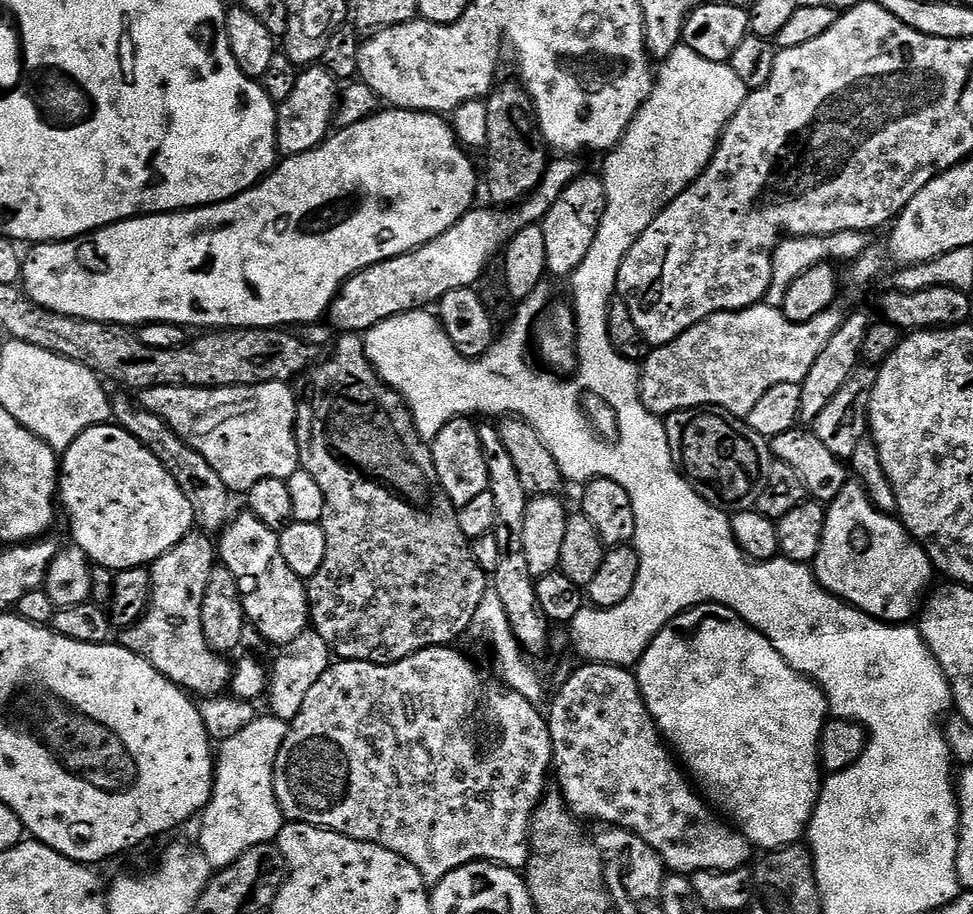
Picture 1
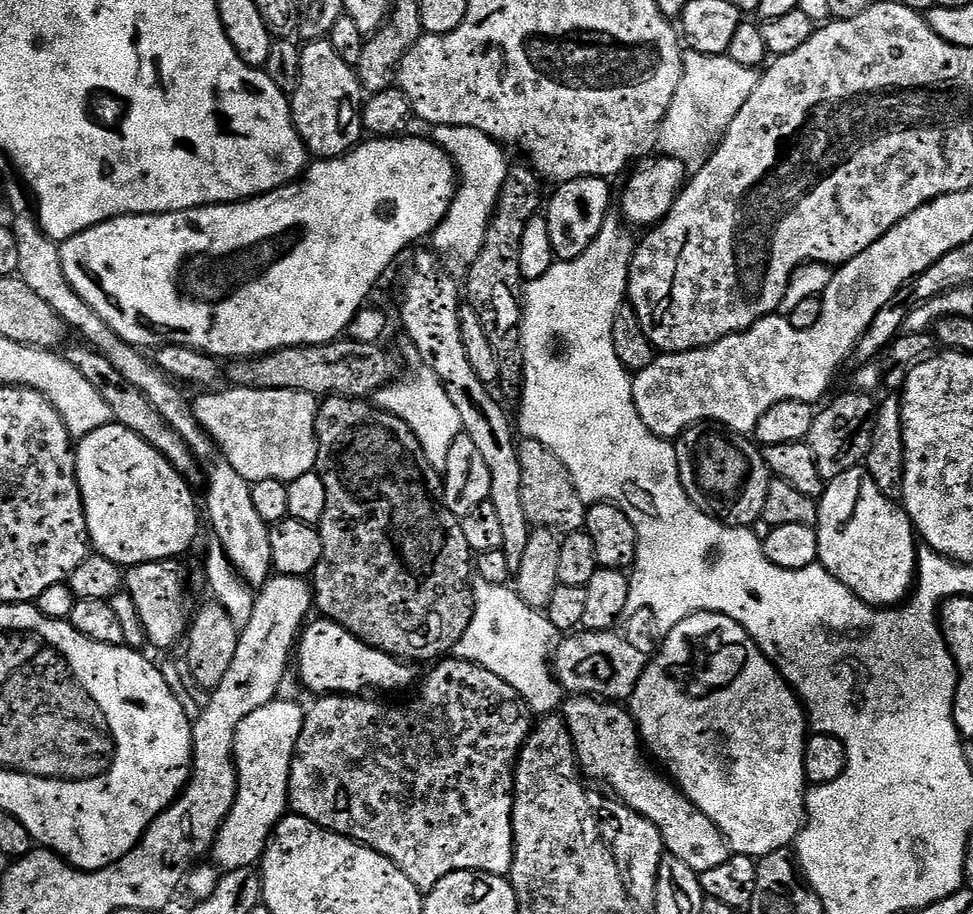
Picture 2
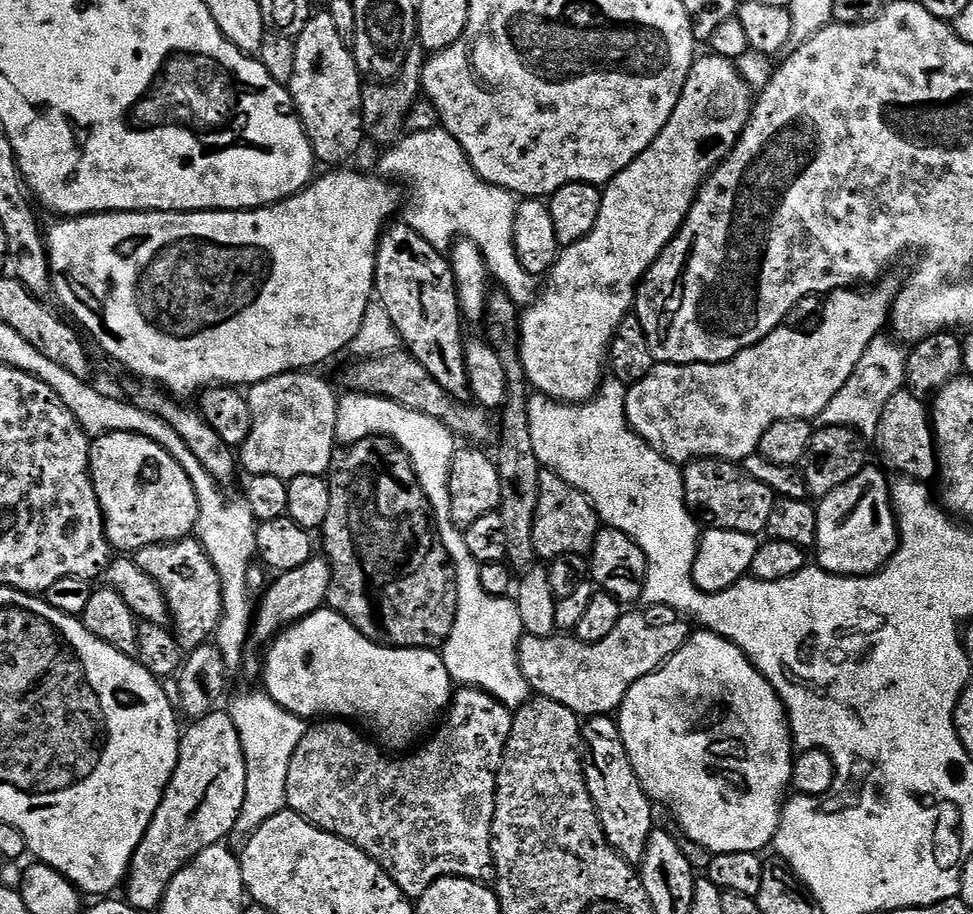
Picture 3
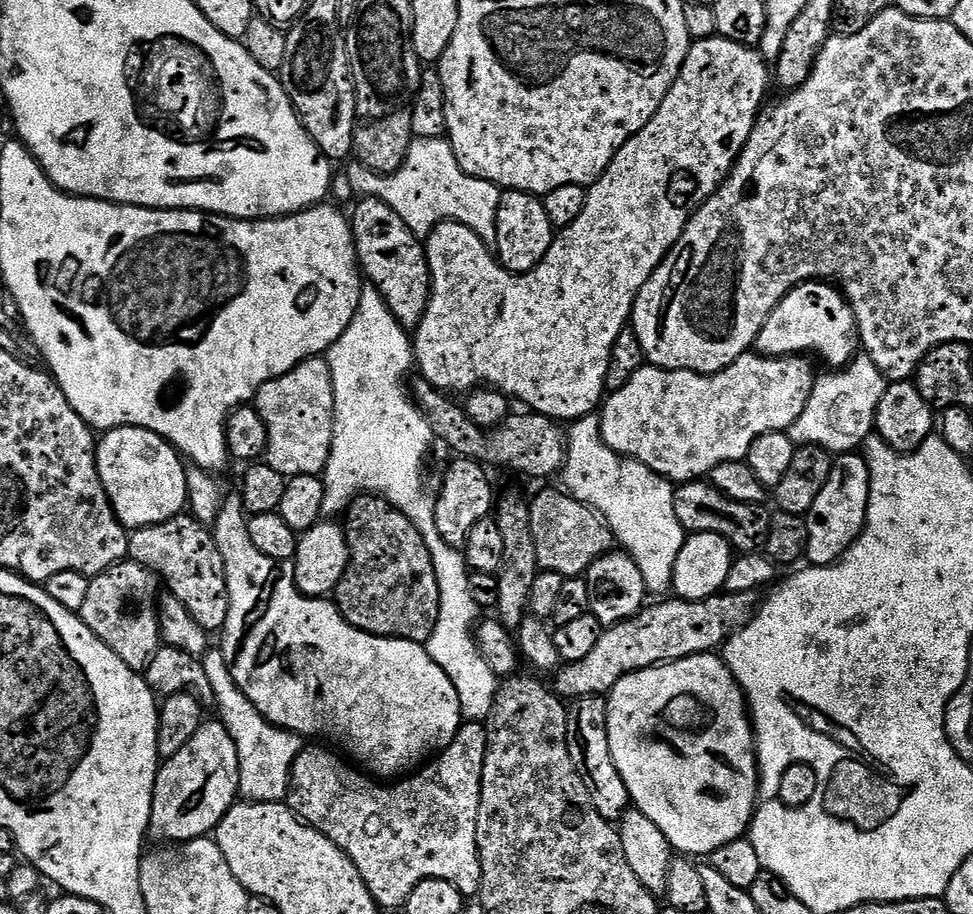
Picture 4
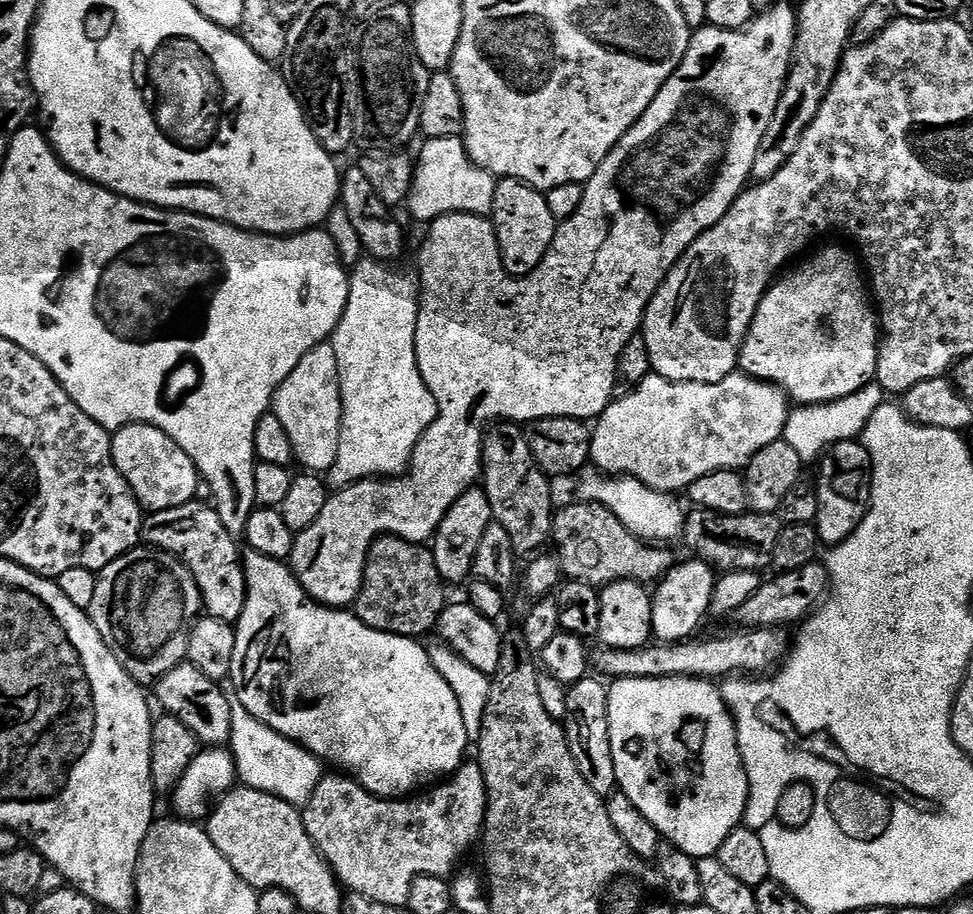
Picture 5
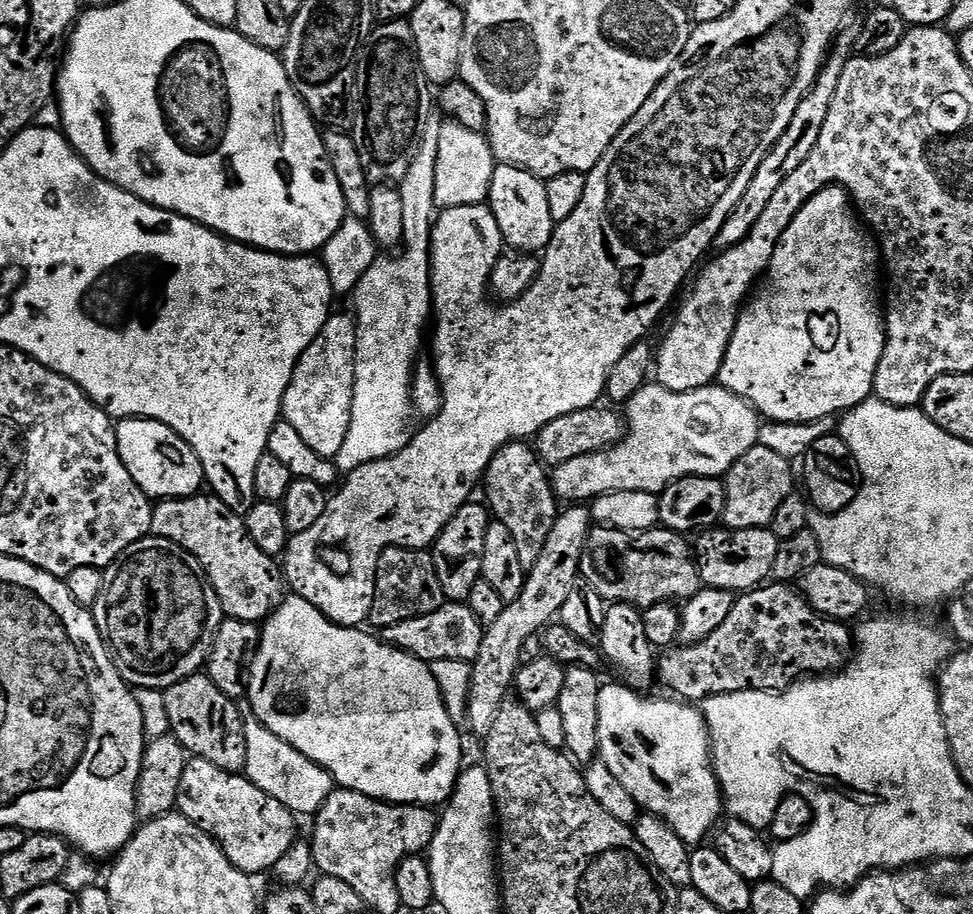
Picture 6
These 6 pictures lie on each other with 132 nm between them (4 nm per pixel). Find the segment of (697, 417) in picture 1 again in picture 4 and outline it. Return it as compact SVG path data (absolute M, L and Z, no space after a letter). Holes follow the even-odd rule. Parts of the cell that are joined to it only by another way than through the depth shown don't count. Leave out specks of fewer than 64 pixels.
M688 482L679 489L676 512L685 529L693 533L709 532L722 535L740 554L756 554L767 545L774 529L769 509L763 504L743 504L723 496L708 482ZM684 488L684 489L683 489Z

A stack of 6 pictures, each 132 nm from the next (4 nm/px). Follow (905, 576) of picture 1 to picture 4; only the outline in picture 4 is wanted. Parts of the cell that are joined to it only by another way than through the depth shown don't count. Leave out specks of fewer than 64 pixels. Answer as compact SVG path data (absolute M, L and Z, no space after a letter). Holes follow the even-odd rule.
M848 454L841 460L844 461L839 461L838 468L842 475L820 495L806 520L806 560L812 566L831 566L843 560L849 548L860 539L860 534L865 531L868 523L868 506L872 499L872 471L863 455Z

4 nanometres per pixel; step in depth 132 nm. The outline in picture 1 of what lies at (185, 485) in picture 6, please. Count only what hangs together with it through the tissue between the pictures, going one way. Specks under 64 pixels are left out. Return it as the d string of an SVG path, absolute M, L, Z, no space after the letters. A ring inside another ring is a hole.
M115 422L87 428L62 453L58 500L72 523L71 543L81 548L92 564L113 570L152 565L159 556L178 546L194 528L190 502L178 490L178 482L170 478L166 466L162 466L152 451Z

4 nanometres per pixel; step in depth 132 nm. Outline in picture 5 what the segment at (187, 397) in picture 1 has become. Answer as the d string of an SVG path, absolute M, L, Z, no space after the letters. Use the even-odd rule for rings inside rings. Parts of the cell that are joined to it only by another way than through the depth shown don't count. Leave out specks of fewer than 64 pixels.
M325 342L314 346L294 370L276 388L271 411L282 422L290 438L293 457L305 464L305 469L326 474L334 466L338 455L340 427L343 424L344 400L340 393L337 355L334 346Z

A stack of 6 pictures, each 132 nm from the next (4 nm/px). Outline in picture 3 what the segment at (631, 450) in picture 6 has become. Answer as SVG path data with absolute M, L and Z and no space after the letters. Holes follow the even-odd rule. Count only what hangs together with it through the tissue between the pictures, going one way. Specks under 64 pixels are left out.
M884 278L879 281L869 292L860 292L859 287L839 288L836 292L831 293L827 297L828 300L824 304L824 321L807 336L804 332L795 332L789 326L781 326L775 328L774 331L766 338L762 338L754 346L750 346L746 350L742 350L734 358L730 358L721 364L662 364L657 363L651 370L650 374L646 374L646 378L642 378L638 383L628 388L628 397L626 398L626 419L628 426L633 428L637 434L644 439L644 443L651 446L653 453L659 454L672 461L677 466L683 466L689 460L698 460L701 458L711 458L713 460L730 460L733 462L743 462L747 456L757 455L760 443L762 442L762 434L766 434L766 430L770 430L770 426L774 426L774 422L782 422L786 418L798 418L799 420L815 421L817 416L822 414L827 404L840 390L846 385L847 379L855 371L859 360L866 352L867 347L874 342L876 336L881 335L885 331L886 325L890 320L890 309L892 301L895 300L898 291L898 284L894 281Z

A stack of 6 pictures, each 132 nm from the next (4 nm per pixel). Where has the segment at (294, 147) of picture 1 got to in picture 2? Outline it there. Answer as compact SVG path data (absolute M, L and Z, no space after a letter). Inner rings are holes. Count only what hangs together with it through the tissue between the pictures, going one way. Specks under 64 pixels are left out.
M328 38L307 41L300 48L300 77L298 86L290 94L292 121L300 141L313 157L333 160L351 152L362 140L362 89L355 67L348 65L339 57Z

